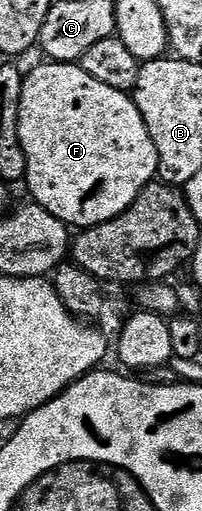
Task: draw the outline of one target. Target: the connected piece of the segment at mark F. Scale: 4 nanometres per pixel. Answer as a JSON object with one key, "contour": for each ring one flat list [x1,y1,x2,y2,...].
{"contour":[[44,63,38,69,33,69,24,74,23,95,19,103,19,139,27,159,27,171,25,172,24,184,29,185,30,198,35,199,36,204,48,206,49,189,57,189,57,205,55,212,60,221,78,230,90,229,104,221,115,219,139,196,143,190,157,177,157,148,147,131,147,123,143,123,143,115,139,115,139,107,133,102,130,94,123,91,115,91,115,87,107,87,107,83,99,83,99,79,93,79,87,75,87,71,81,69,77,63]]}

